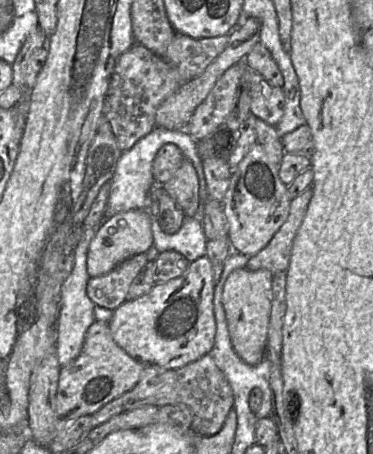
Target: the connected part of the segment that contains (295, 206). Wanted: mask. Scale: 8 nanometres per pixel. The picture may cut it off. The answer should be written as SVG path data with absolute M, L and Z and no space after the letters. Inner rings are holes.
M309 187L291 201L286 221L268 244L249 258L246 269L251 271L266 269L272 274L287 271L293 241L306 214L311 197L312 188Z

